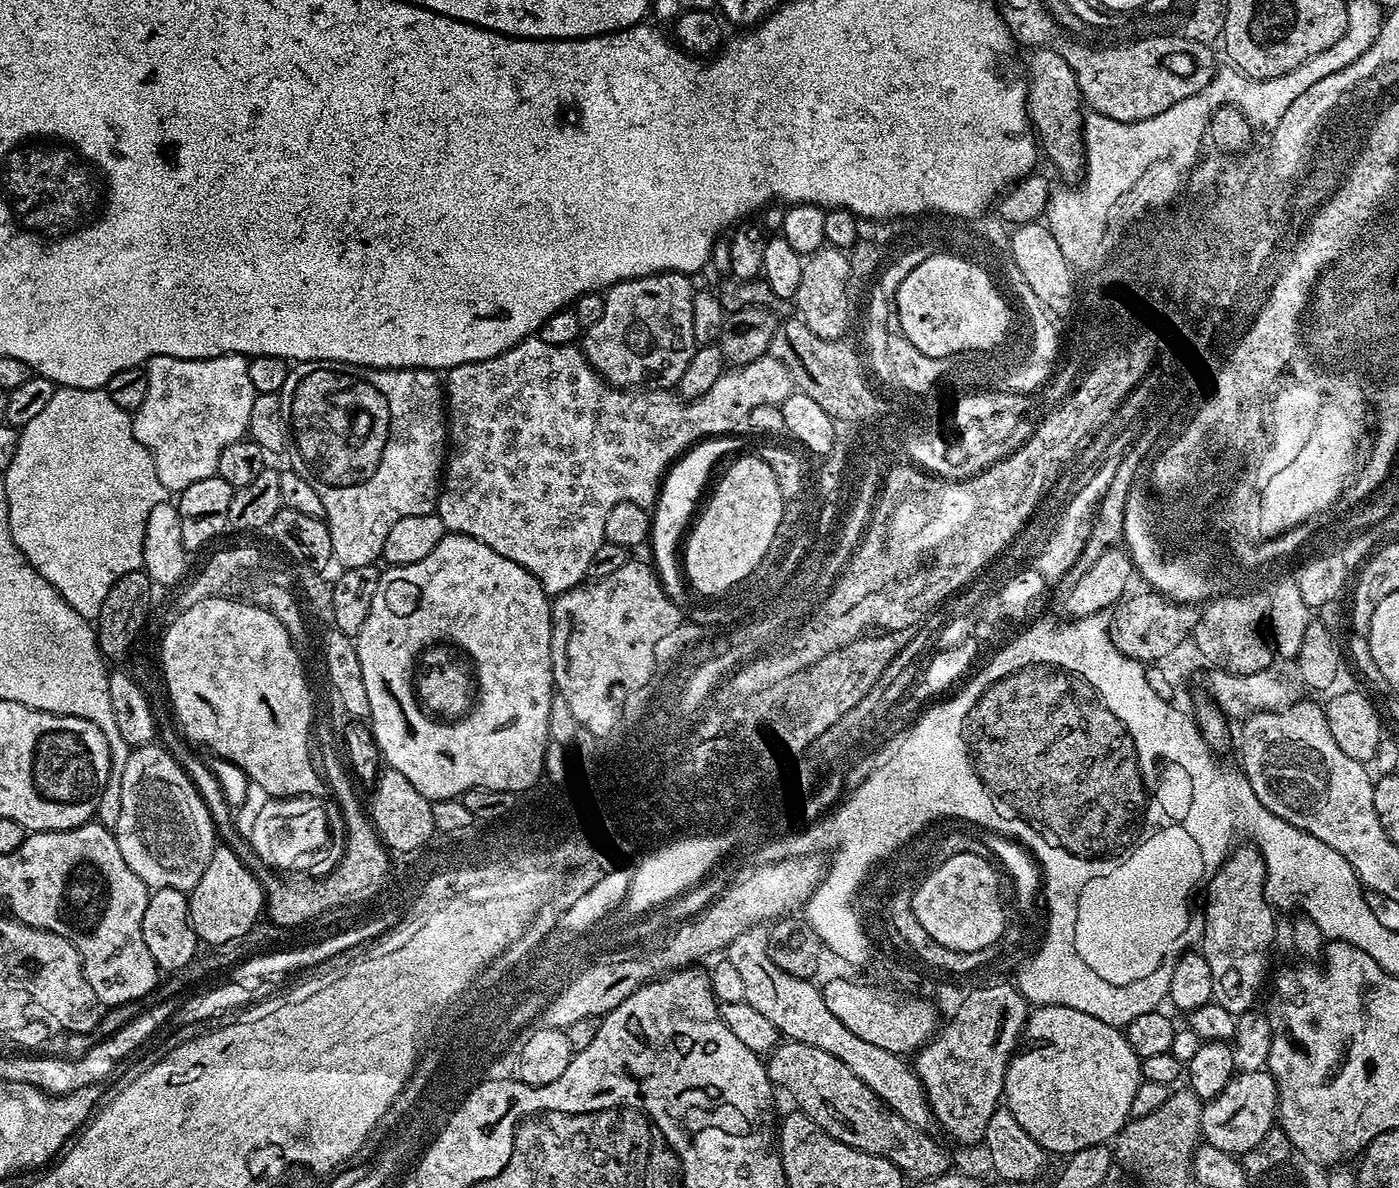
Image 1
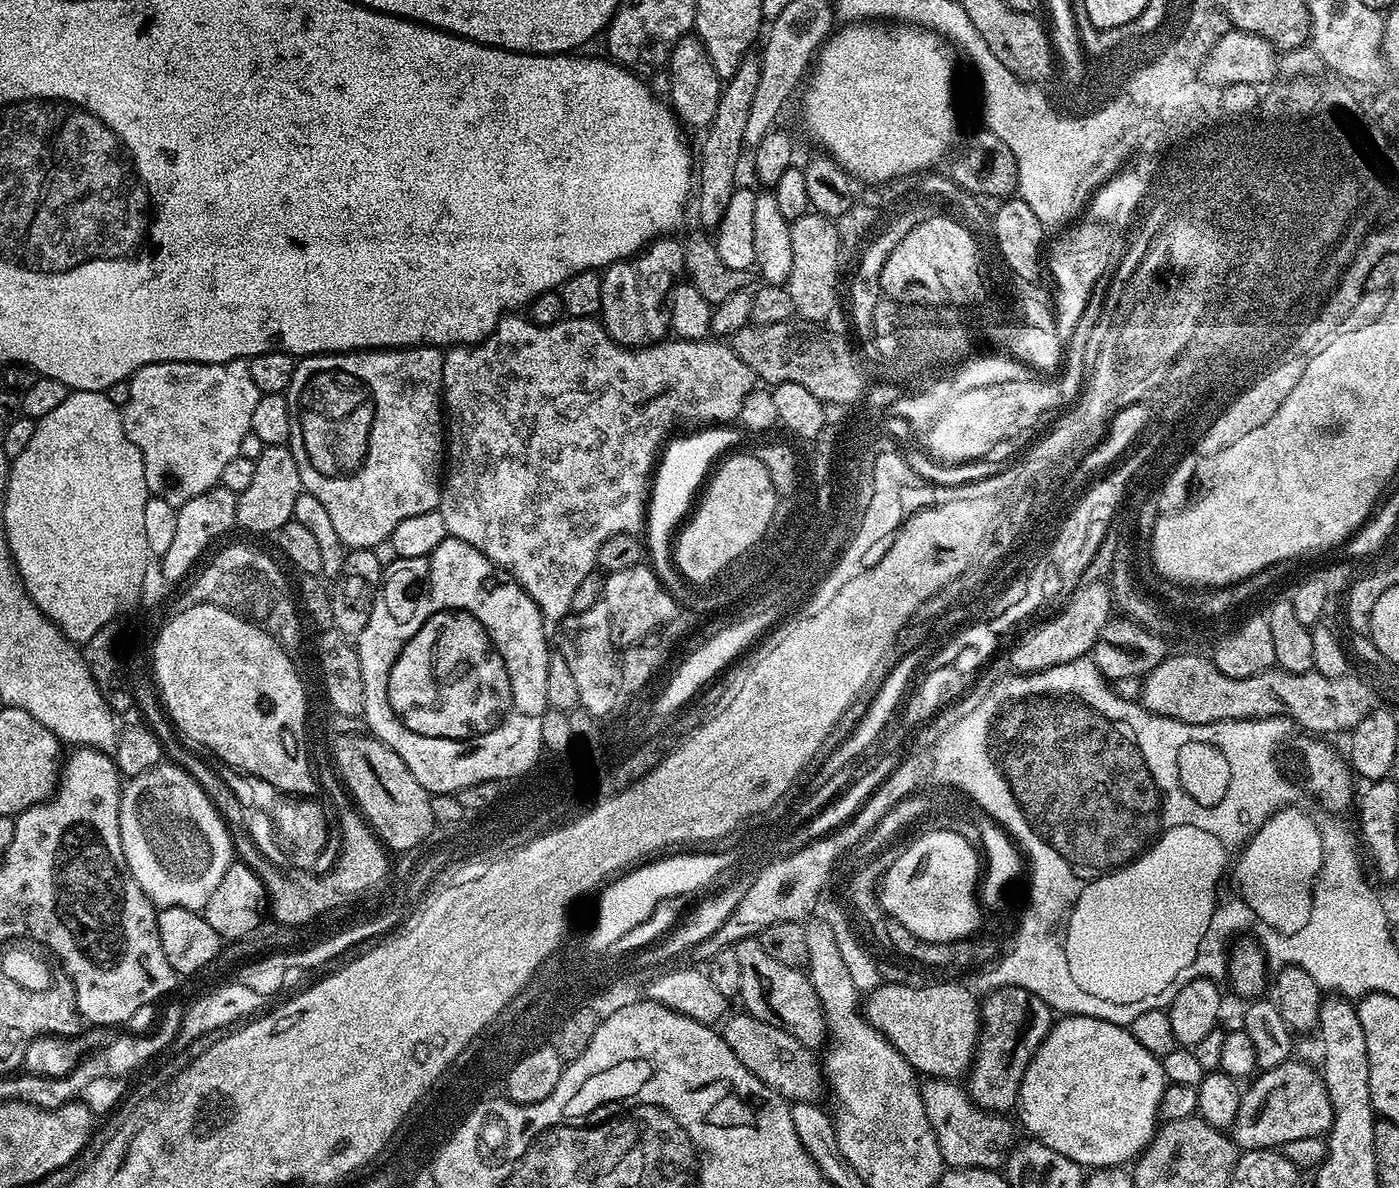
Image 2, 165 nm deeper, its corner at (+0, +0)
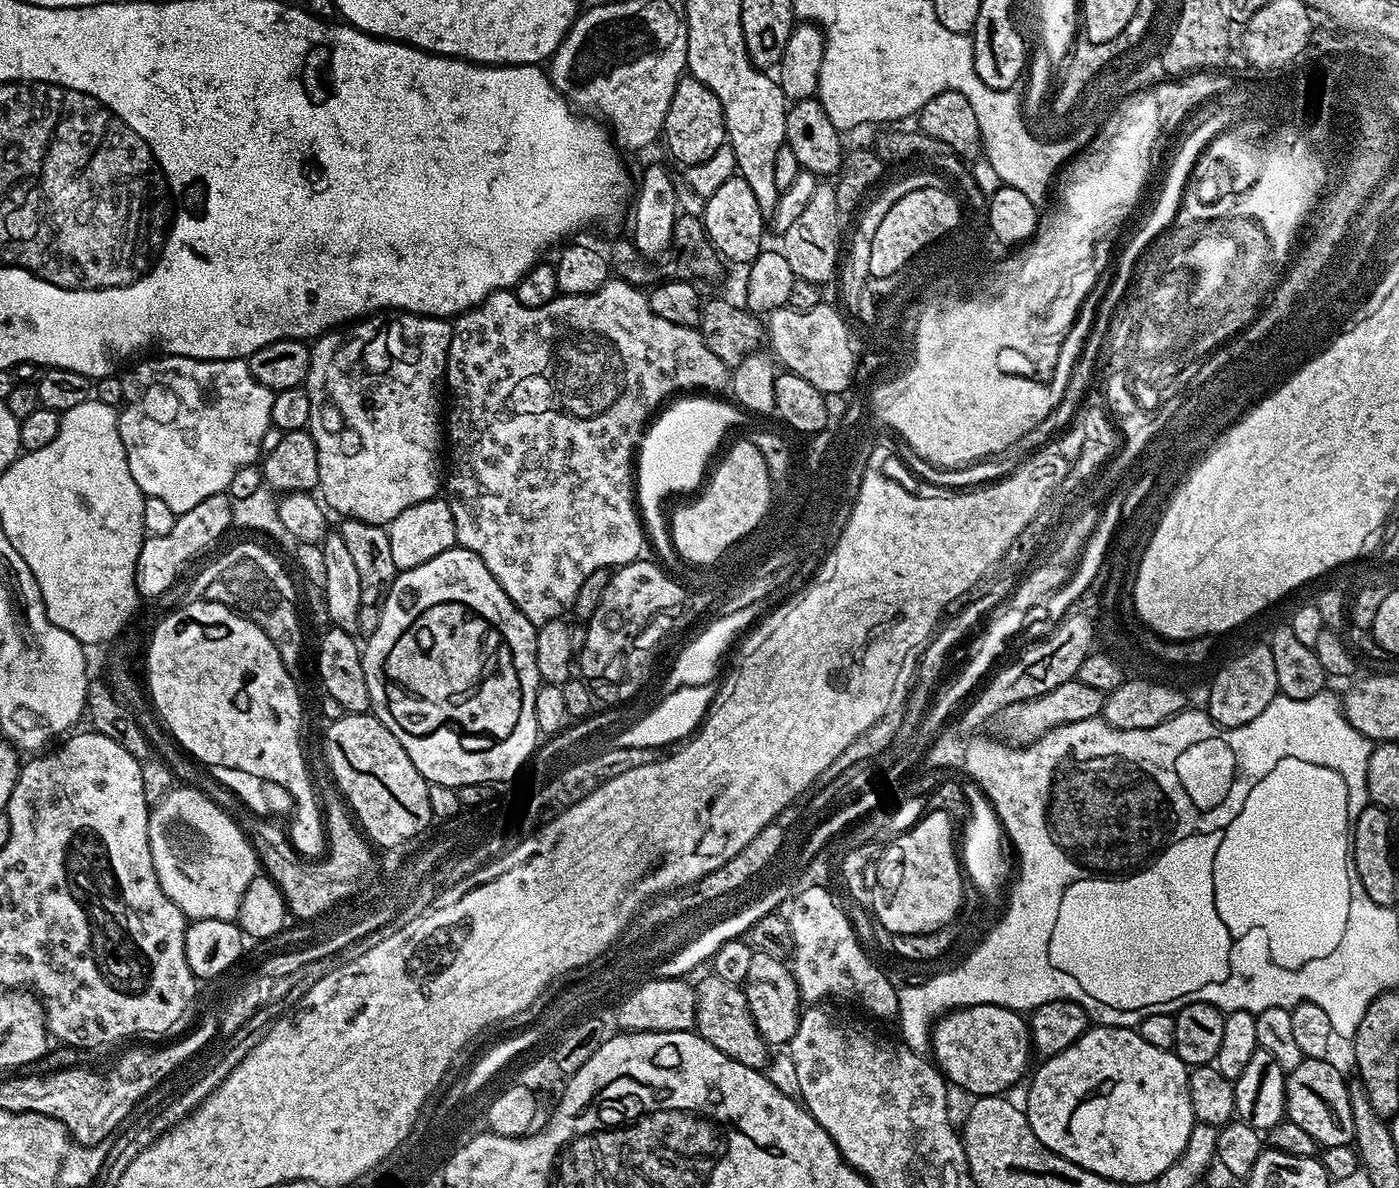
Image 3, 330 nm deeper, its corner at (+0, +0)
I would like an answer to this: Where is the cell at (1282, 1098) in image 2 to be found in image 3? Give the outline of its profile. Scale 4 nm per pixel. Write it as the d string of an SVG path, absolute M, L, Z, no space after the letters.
M1305 1059L1286 1076L1287 1119L1306 1130L1321 1149L1351 1145L1355 1141L1354 1116L1351 1114L1349 1081L1331 1064L1331 1059Z

